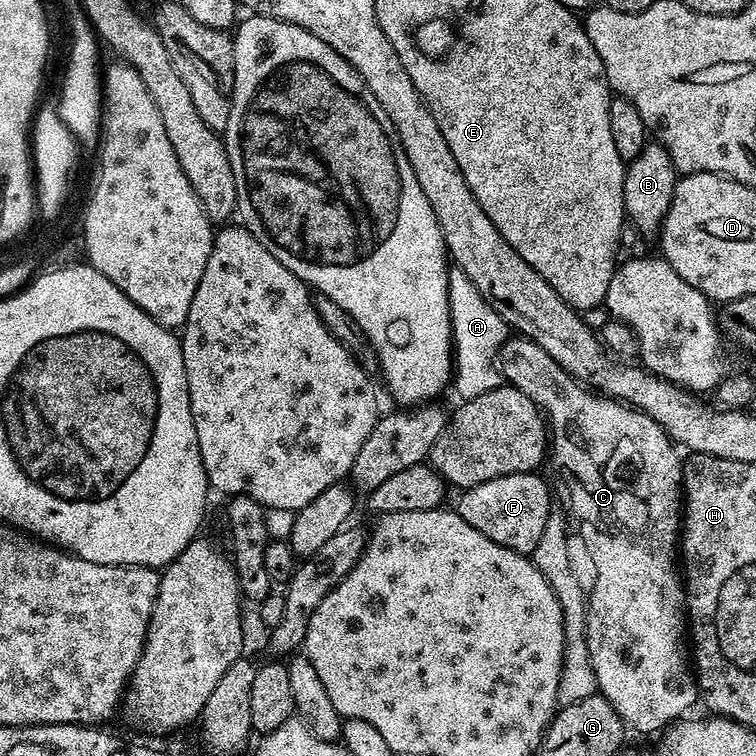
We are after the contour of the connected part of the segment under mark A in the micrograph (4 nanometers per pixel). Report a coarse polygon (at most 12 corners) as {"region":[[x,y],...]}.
{"region":[[448,269],[453,387],[464,400],[504,382],[510,329],[466,272]]}

